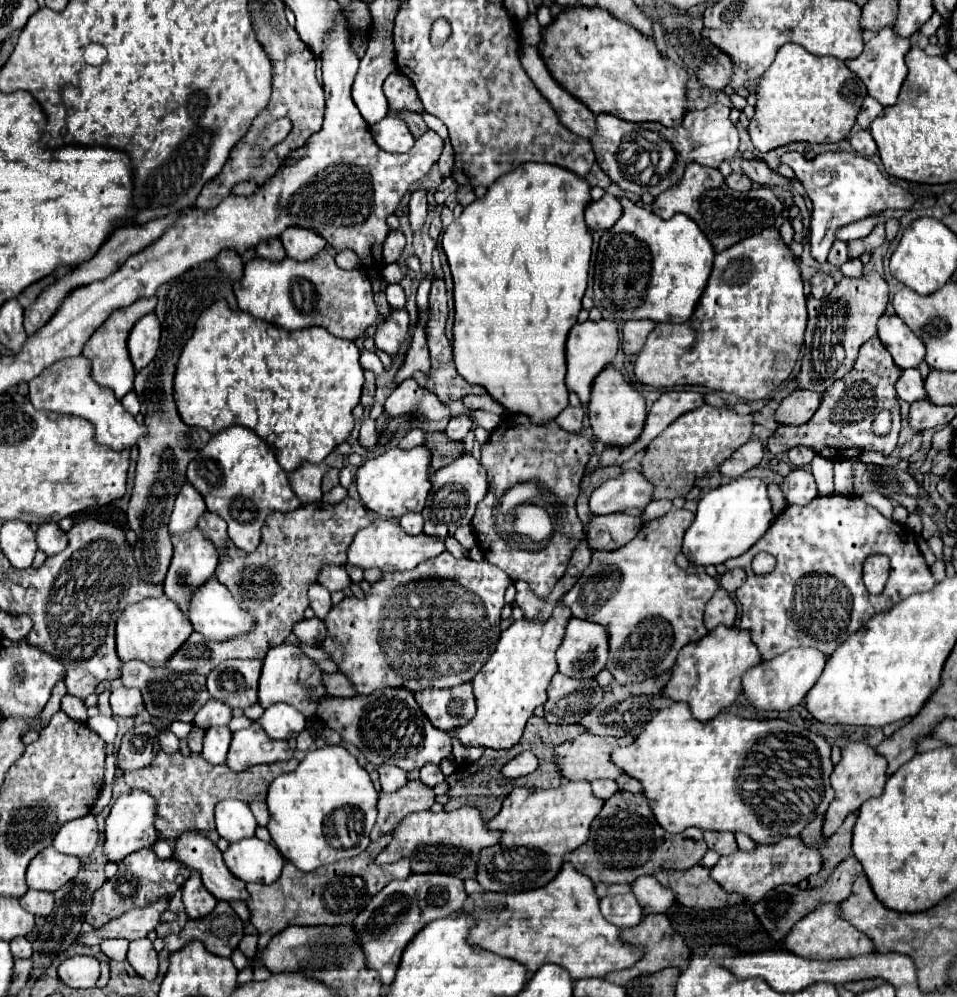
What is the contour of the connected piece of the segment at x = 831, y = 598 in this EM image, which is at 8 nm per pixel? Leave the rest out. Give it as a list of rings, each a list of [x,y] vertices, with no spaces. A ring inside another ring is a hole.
[[[829,495],[815,497],[809,505],[789,505],[785,511],[773,521],[767,533],[741,557],[733,557],[725,561],[727,569],[741,567],[747,573],[747,581],[735,591],[737,601],[741,603],[741,629],[749,629],[753,635],[753,643],[759,647],[761,657],[765,661],[793,649],[793,647],[817,647],[825,655],[831,655],[851,633],[863,627],[873,615],[885,613],[903,599],[913,593],[923,593],[933,589],[935,579],[915,543],[915,533],[893,519],[883,517],[877,509],[863,503],[853,495]],[[767,551],[775,555],[777,567],[769,575],[755,575],[751,571],[751,559],[759,553]],[[871,553],[883,553],[891,559],[889,579],[885,583],[883,593],[871,595],[863,583],[863,561]]]

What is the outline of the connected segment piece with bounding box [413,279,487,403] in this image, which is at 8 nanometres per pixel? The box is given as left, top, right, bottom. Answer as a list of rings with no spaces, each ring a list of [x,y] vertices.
[[[433,279],[433,285],[431,285],[431,293],[429,293],[429,321],[427,321],[427,343],[429,343],[429,351],[431,351],[431,371],[429,375],[423,375],[423,373],[413,373],[413,379],[433,391],[443,403],[449,403],[449,401],[455,401],[455,399],[463,399],[467,395],[485,395],[487,391],[481,387],[481,385],[469,385],[455,369],[455,363],[453,363],[453,349],[451,349],[451,343],[445,335],[445,323],[447,323],[447,297],[445,297],[445,283],[443,279]]]

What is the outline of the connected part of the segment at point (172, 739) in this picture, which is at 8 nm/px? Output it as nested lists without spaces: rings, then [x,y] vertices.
[[[169,729],[159,733],[159,745],[161,745],[161,751],[165,751],[167,755],[173,755],[179,751],[179,739]]]

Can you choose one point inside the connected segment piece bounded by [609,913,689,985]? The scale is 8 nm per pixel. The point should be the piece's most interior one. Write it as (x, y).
(664, 948)

